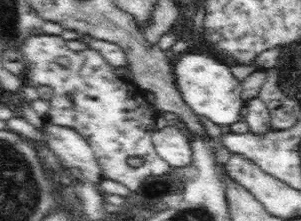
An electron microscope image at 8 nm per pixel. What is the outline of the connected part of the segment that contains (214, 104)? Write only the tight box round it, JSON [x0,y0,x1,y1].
[171,51,243,125]

